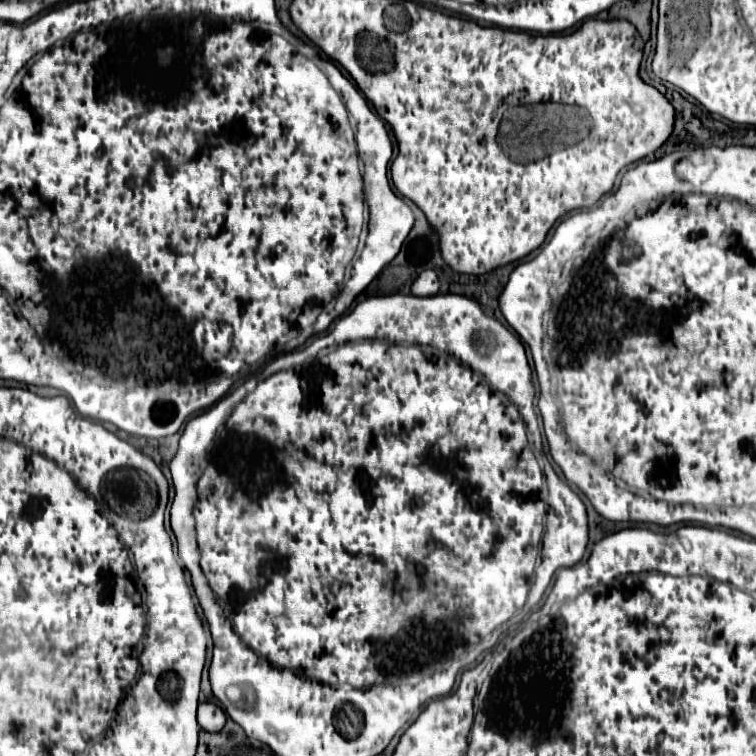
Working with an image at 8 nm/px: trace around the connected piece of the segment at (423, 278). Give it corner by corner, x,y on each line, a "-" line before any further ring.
425,270
425,274
419,274
419,278
411,286
413,294
417,296
431,296
439,292
439,278
433,270

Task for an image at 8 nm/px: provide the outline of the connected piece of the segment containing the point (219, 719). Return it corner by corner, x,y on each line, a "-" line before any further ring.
209,702
207,704
199,704
197,722
205,732
211,732
211,734
219,732
225,726
225,720
227,720
227,716
219,706
209,704

